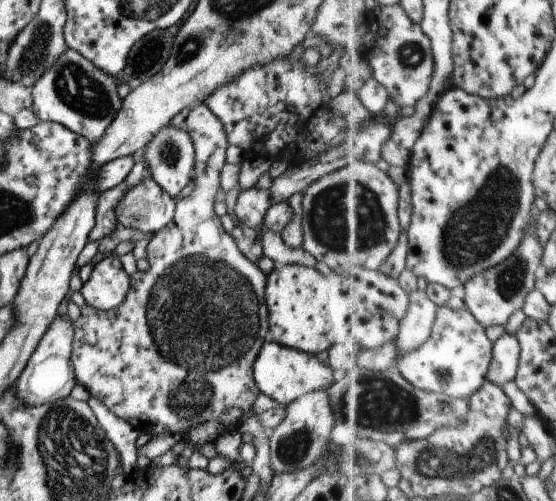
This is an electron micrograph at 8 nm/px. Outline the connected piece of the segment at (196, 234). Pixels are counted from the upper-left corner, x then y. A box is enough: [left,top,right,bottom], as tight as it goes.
[70,103,268,438]

